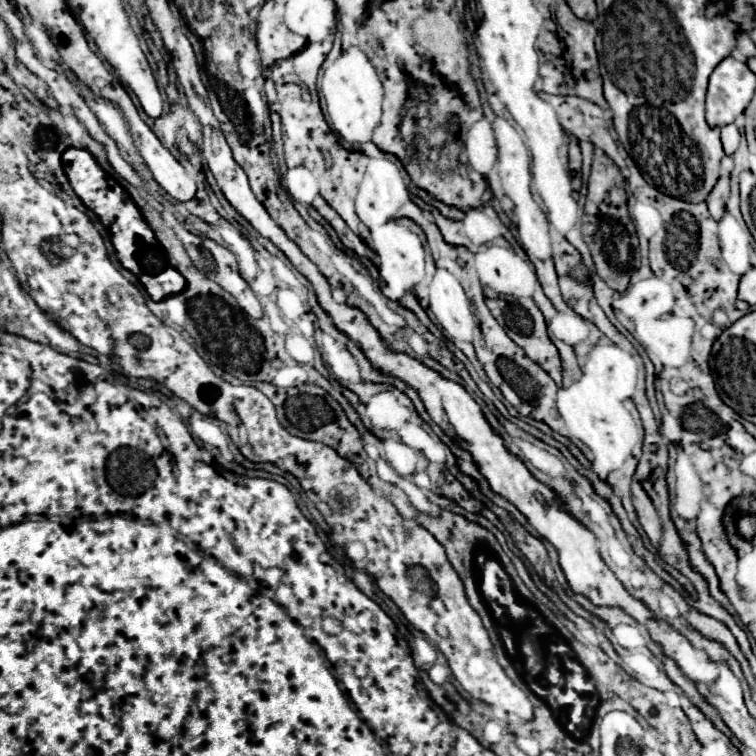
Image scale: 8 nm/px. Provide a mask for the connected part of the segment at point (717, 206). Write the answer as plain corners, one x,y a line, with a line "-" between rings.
723,175
723,177
717,181
717,185
715,185
715,189
711,191
711,195
707,197
707,201
705,201
709,213
711,213
711,217
713,217
715,221
719,221
719,219
723,217
727,199
729,199
729,177

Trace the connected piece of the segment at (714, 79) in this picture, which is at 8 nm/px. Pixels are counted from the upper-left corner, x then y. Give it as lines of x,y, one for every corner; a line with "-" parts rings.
725,57
709,77
707,125
723,127
733,123
749,105
755,91
755,75
733,57

